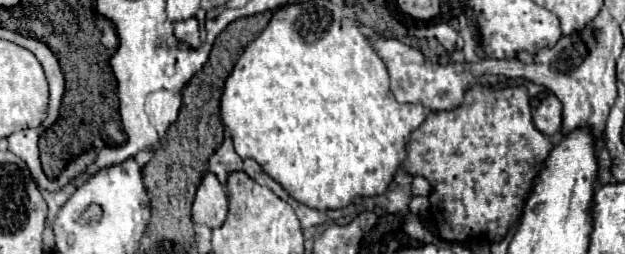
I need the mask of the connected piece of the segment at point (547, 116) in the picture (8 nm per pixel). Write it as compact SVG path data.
M548 94L540 102L540 106L534 112L534 124L546 136L552 136L552 134L560 132L560 126L562 126L562 104L554 94Z

